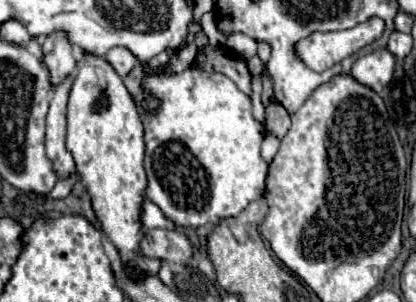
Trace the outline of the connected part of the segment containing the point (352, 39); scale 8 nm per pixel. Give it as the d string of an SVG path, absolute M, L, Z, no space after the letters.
M371 18L355 28L349 30L341 30L341 32L313 32L313 36L307 36L303 40L299 40L299 58L315 72L323 72L325 68L331 68L333 64L341 62L345 56L351 56L355 52L359 52L363 46L371 44L377 36L381 36L381 28L383 28L383 20L381 18Z

